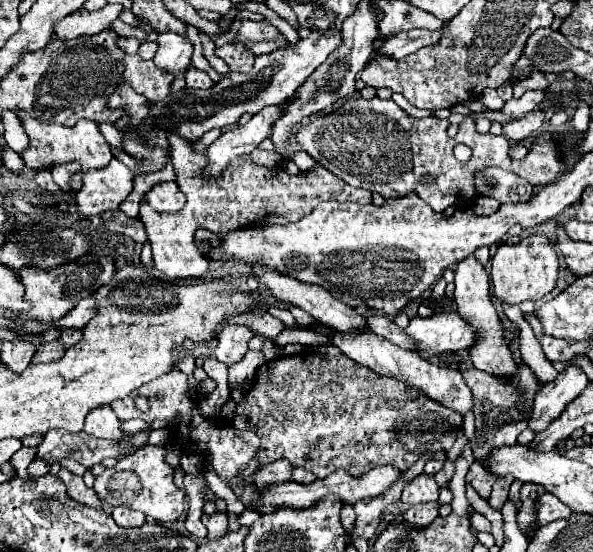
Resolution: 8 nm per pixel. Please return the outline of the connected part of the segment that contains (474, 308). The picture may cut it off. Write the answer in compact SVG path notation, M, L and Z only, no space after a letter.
M468 255L464 261L458 263L454 285L456 285L454 299L456 299L456 305L458 305L458 313L464 315L464 319L468 319L468 323L472 323L472 327L476 327L476 343L470 349L470 359L472 359L474 367L480 369L480 371L488 371L496 377L512 375L516 371L516 361L512 359L512 353L510 353L508 345L504 343L504 335L502 335L504 323L502 323L496 307L492 307L488 273L474 259L474 255Z

